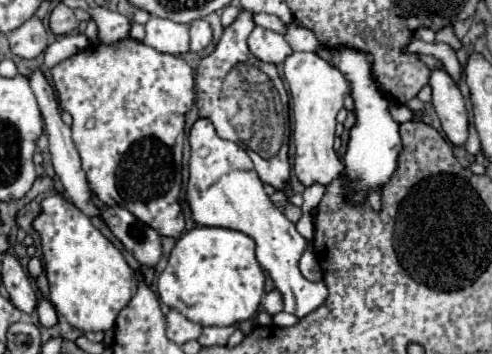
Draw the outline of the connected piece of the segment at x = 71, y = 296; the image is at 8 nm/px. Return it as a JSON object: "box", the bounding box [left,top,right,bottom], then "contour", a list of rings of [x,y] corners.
{"box":[34,195,134,331],"contour":[[[58,195],[42,201],[42,213],[34,227],[42,239],[44,273],[50,285],[50,301],[58,315],[80,331],[112,329],[118,313],[134,295],[134,273],[124,255],[78,207]]]}

